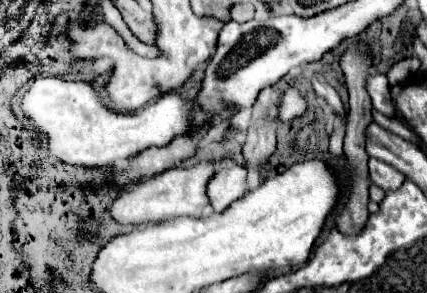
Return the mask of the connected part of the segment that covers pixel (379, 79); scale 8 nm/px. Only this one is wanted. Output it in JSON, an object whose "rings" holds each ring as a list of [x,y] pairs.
{"rings":[[[373,74],[367,78],[367,92],[371,96],[373,108],[383,112],[385,116],[395,116],[393,100],[389,96],[389,82],[385,74]]]}

